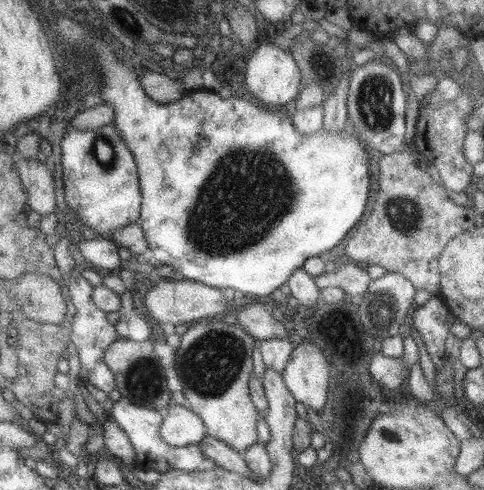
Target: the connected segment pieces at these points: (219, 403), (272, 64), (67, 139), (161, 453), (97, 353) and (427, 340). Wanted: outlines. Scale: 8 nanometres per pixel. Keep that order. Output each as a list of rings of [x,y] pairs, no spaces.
[[[223,322],[195,324],[180,336],[180,339],[181,345],[174,352],[174,368],[182,384],[183,396],[191,405],[190,412],[199,416],[205,426],[205,434],[223,441],[225,445],[243,455],[245,449],[259,439],[256,424],[260,414],[253,407],[247,384],[252,372],[251,357],[256,340],[234,322],[233,326]]]
[[[273,43],[261,44],[246,53],[245,62],[245,83],[250,99],[265,106],[283,107],[299,94],[300,71],[289,51],[278,48]]]
[[[113,125],[91,130],[67,127],[61,141],[63,187],[71,211],[87,225],[87,235],[106,236],[111,231],[141,218],[142,191],[138,183],[137,162],[126,141]]]
[[[119,398],[112,405],[113,408],[109,414],[112,420],[115,420],[116,426],[125,432],[127,440],[135,447],[135,464],[139,466],[139,470],[155,470],[162,473],[169,469],[193,472],[217,468],[217,463],[213,462],[213,459],[205,457],[198,444],[177,447],[169,446],[161,440],[159,426],[163,418],[162,411],[131,404],[126,398]]]
[[[75,270],[71,272],[69,282],[66,284],[66,291],[68,293],[68,299],[76,308],[76,314],[73,316],[74,332],[72,335],[72,343],[80,359],[81,372],[79,376],[81,381],[93,384],[93,386],[99,390],[108,393],[116,388],[116,384],[113,373],[107,368],[107,365],[103,361],[103,354],[115,340],[118,340],[118,335],[115,327],[107,322],[106,313],[101,312],[101,310],[93,304],[91,300],[93,289],[92,285],[87,281],[87,278],[84,277],[83,272],[75,272]]]
[[[438,296],[431,297],[418,306],[411,318],[412,325],[421,337],[434,366],[441,366],[444,357],[444,342],[448,332],[446,314],[448,309]]]

